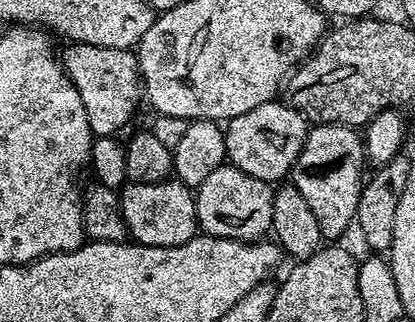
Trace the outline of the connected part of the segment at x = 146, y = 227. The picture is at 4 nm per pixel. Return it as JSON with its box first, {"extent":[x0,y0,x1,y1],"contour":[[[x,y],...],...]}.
{"extent":[119,179,197,247],"contour":[[[169,179],[149,185],[132,183],[127,187],[129,189],[125,193],[119,194],[120,210],[124,212],[124,222],[128,224],[131,240],[135,244],[174,247],[197,236],[196,198],[187,185]]]}

